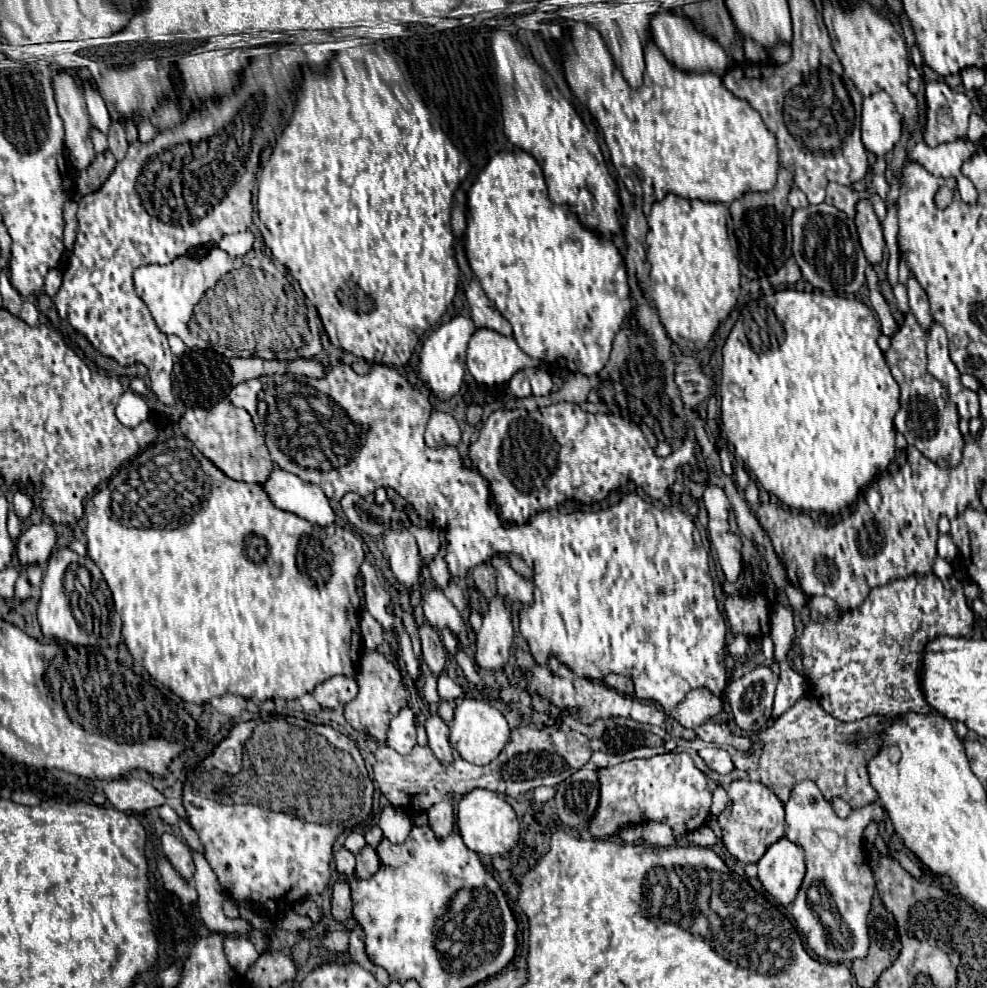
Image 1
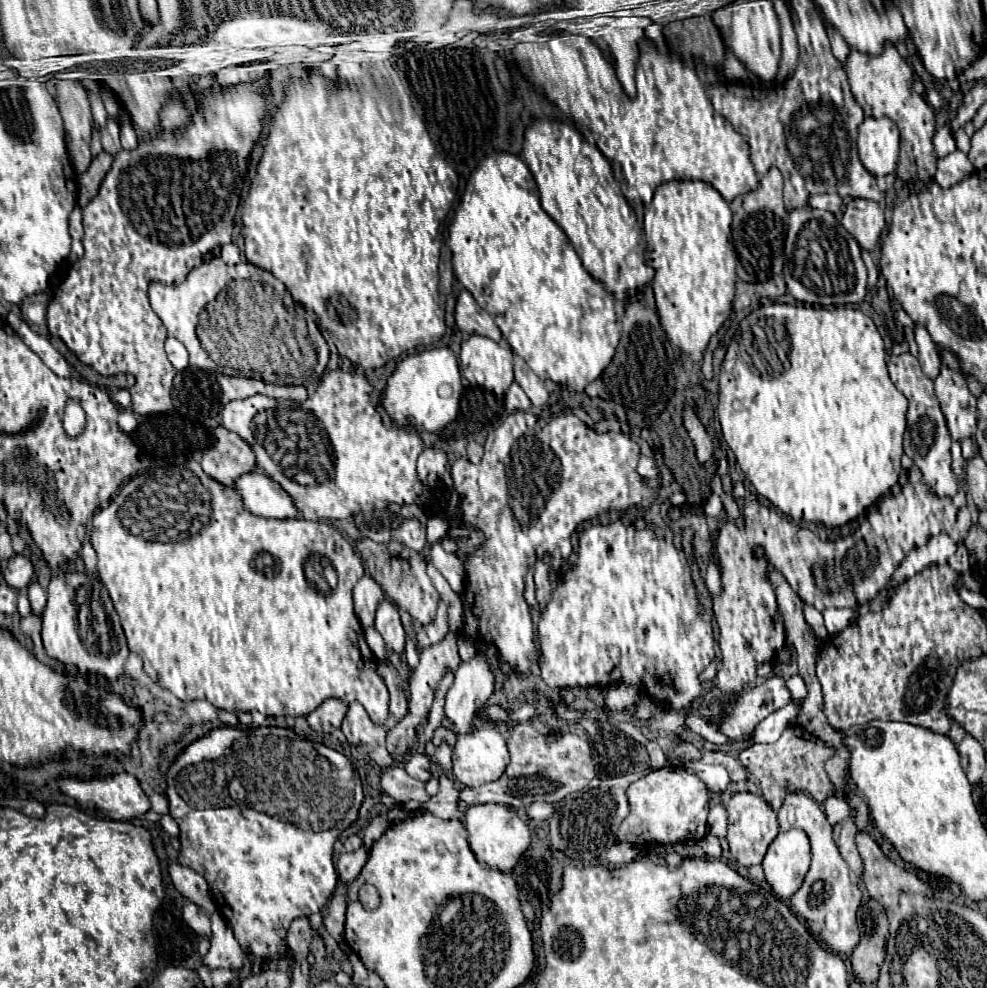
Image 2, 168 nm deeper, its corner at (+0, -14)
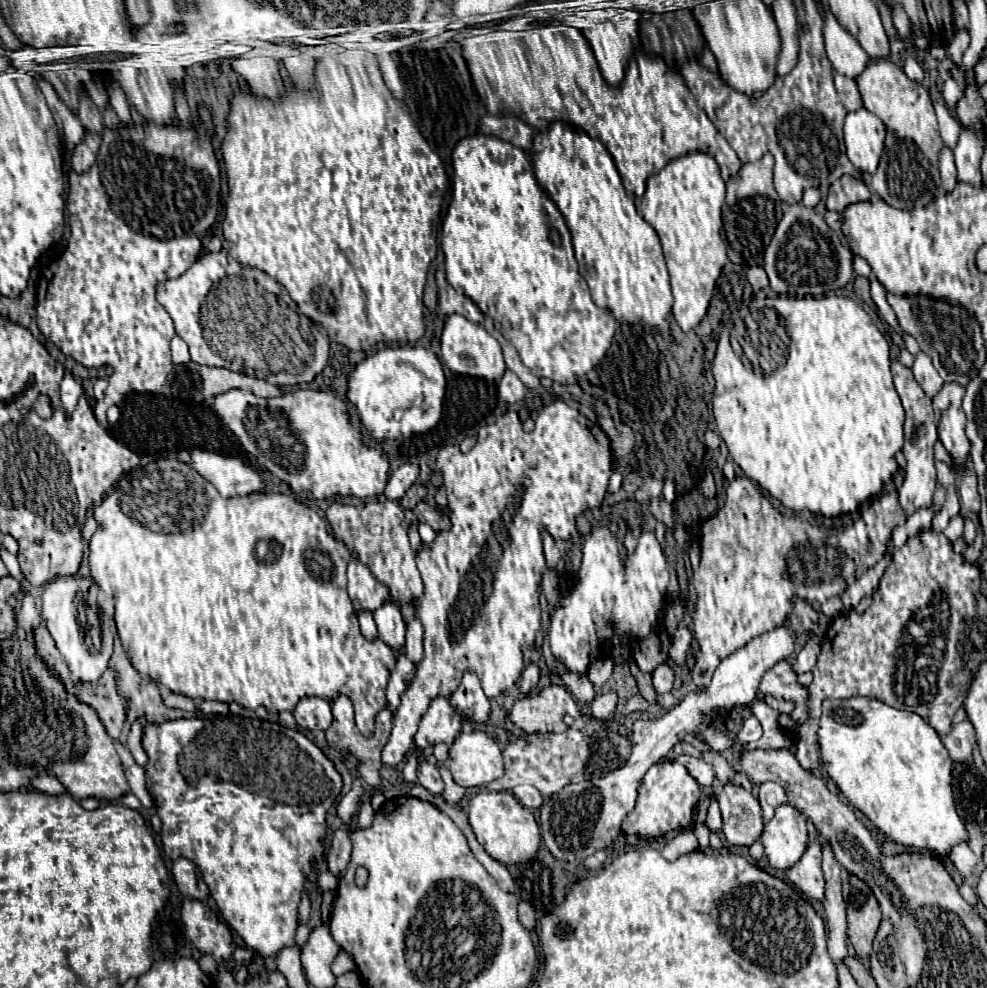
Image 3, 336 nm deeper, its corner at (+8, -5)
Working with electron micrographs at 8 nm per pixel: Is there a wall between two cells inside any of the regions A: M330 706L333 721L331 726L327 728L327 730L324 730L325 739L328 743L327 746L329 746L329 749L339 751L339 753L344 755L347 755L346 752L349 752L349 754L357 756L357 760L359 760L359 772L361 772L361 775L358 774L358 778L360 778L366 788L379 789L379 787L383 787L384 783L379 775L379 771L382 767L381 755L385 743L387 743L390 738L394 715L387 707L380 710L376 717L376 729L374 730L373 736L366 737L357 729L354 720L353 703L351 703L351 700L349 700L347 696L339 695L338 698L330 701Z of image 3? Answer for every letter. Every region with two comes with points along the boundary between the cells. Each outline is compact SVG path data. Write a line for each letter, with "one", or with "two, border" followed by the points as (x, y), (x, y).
A: one

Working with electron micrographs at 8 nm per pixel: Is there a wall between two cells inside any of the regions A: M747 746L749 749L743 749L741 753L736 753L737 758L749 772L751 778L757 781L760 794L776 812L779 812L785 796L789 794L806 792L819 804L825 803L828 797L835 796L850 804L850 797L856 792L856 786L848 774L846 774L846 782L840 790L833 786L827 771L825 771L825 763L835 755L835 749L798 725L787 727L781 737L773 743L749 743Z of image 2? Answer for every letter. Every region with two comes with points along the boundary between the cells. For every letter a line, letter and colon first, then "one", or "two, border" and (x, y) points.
A: one

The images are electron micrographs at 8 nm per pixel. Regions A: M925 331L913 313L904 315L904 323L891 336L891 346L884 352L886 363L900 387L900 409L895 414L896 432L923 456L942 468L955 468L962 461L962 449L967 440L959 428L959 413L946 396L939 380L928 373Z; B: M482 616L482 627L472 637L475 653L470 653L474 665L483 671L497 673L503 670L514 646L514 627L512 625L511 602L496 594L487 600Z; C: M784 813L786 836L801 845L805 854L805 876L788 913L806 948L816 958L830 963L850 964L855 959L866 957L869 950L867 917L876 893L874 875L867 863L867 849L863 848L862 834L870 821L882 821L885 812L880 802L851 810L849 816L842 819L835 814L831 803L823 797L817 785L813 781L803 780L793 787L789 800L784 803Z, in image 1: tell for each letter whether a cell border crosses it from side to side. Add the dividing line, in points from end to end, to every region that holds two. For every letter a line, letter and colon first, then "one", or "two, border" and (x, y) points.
A: one
B: one
C: one

